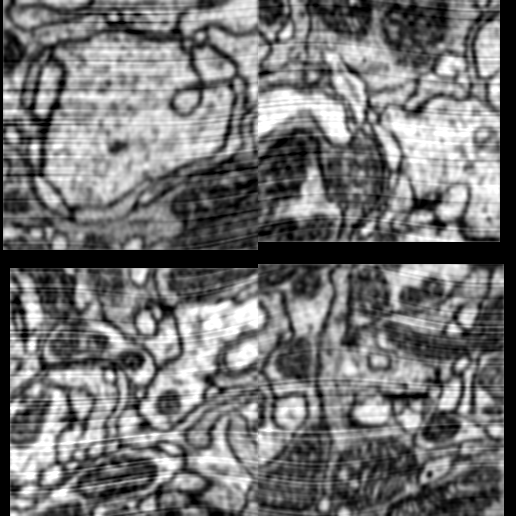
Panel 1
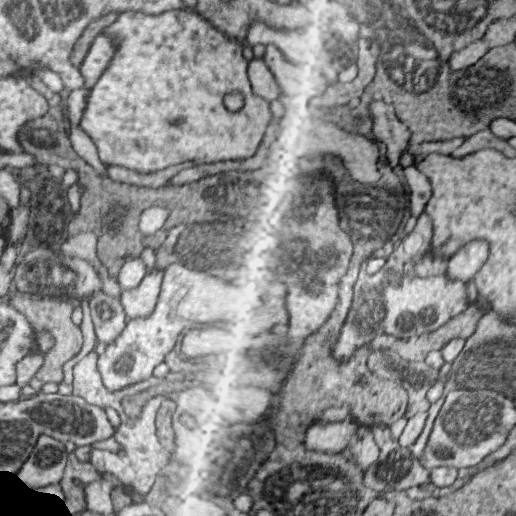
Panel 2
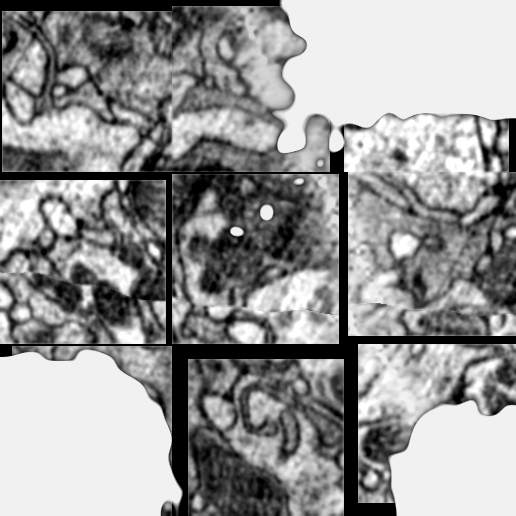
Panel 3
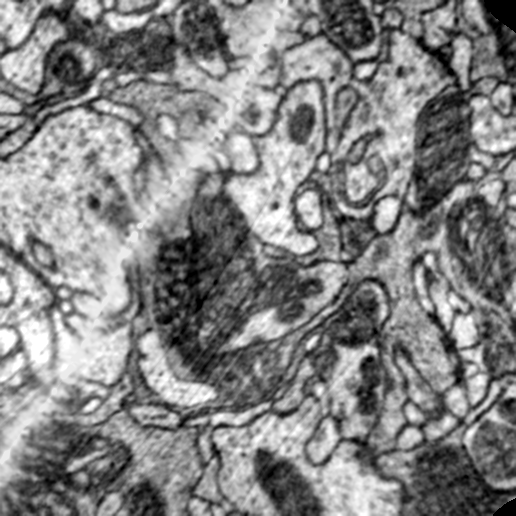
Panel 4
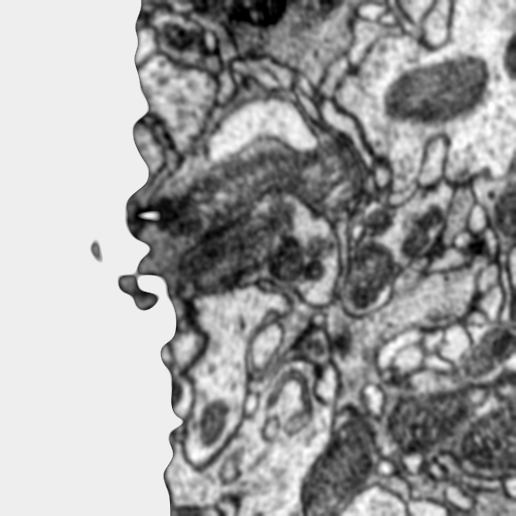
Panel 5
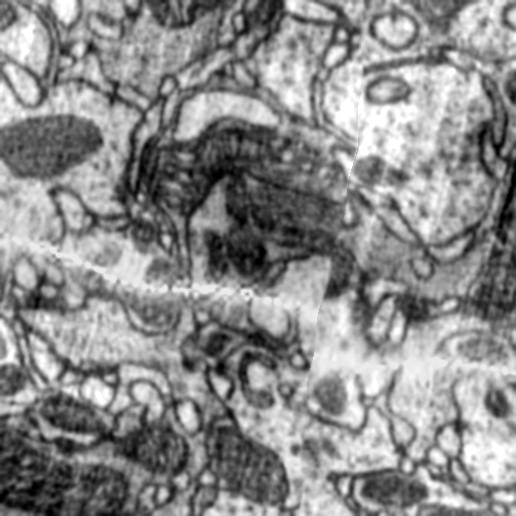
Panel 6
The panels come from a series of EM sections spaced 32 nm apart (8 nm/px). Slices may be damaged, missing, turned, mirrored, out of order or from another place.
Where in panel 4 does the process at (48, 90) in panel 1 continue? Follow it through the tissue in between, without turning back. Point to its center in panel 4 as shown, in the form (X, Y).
(8, 145)

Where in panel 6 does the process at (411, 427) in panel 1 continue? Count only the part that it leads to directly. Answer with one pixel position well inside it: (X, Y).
(94, 392)

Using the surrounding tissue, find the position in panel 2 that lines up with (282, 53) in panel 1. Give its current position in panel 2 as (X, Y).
(336, 94)

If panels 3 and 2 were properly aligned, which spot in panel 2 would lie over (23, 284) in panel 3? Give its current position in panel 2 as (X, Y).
(440, 332)

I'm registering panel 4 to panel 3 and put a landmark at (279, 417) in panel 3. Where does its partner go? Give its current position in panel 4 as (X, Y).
(359, 162)

